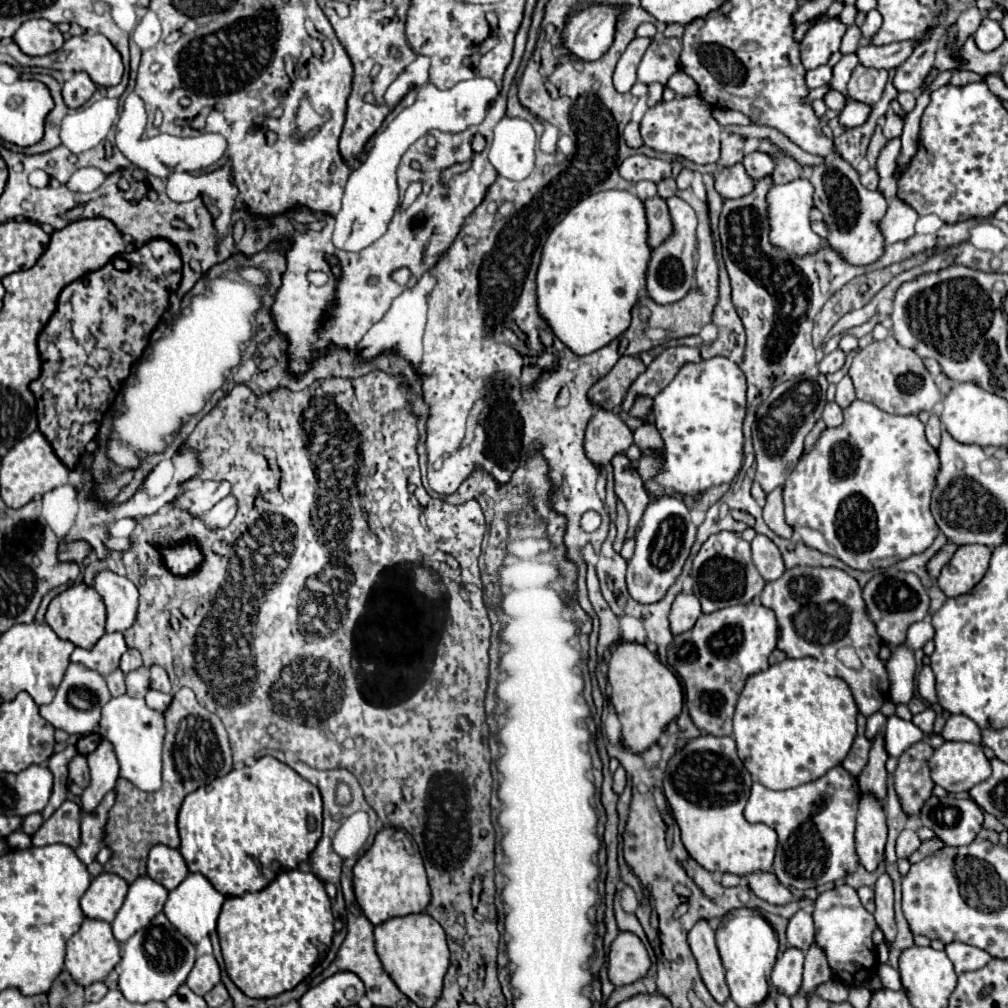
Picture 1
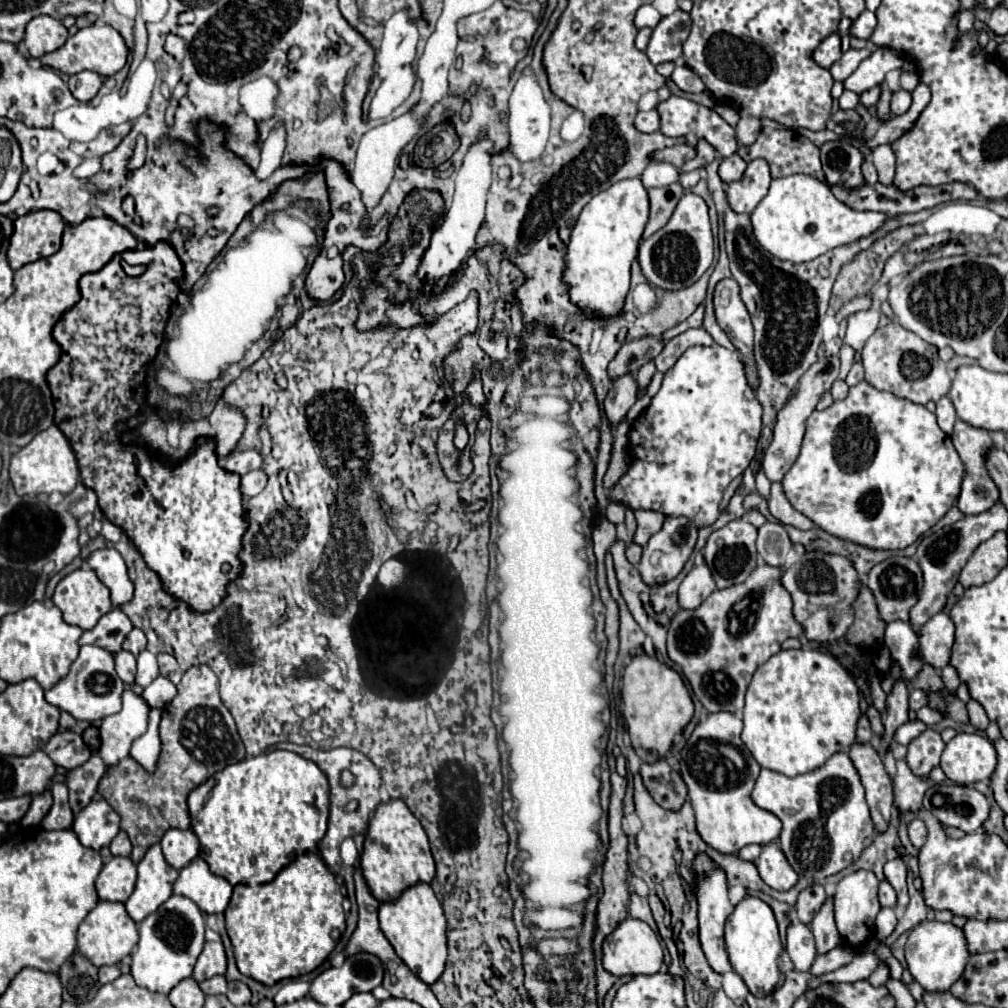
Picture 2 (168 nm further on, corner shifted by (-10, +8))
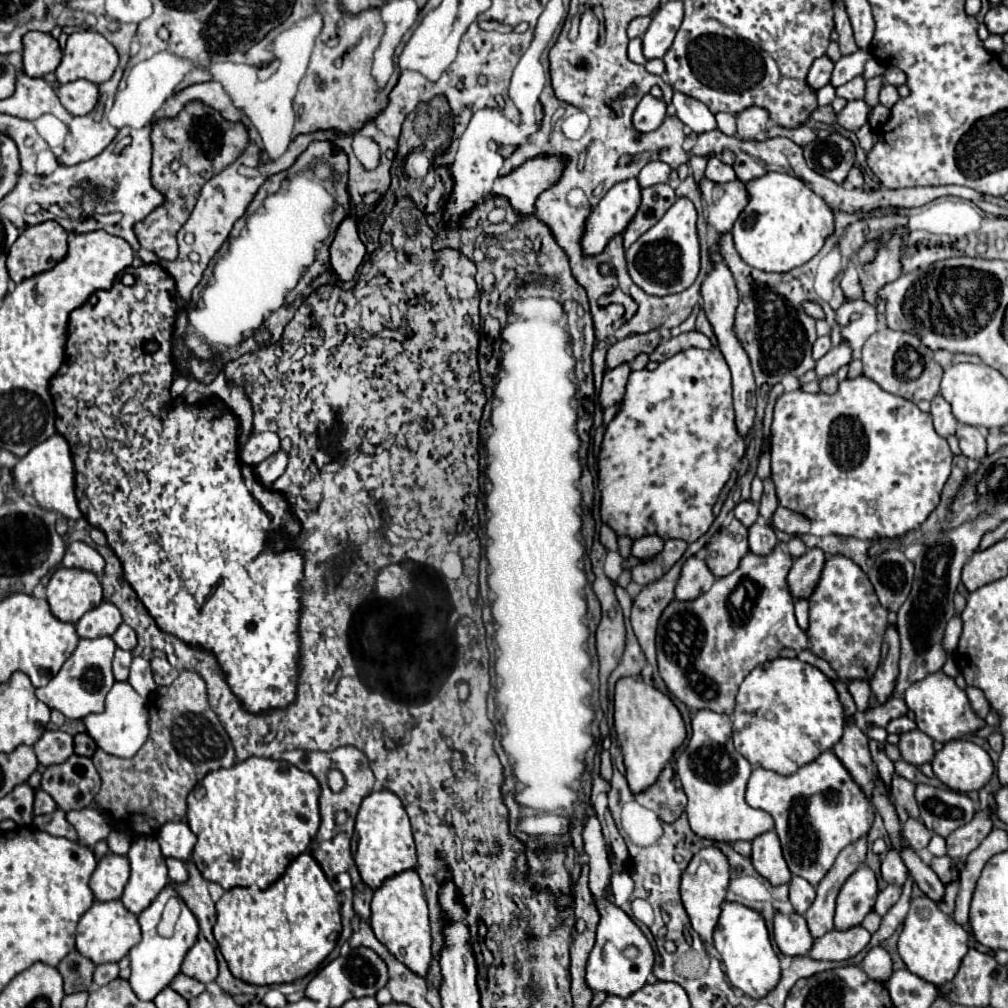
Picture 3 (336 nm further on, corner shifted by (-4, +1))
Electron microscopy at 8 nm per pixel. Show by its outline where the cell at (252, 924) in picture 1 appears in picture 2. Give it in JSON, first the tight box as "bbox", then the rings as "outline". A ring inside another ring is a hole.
{"bbox":[226,852,346,986],"outline":[[[308,852],[290,862],[272,882],[268,884],[240,884],[234,886],[232,900],[226,908],[226,930],[234,946],[238,970],[244,976],[250,976],[266,986],[274,986],[280,980],[298,978],[316,970],[334,950],[334,940],[330,932],[346,928],[345,911],[342,908],[340,886],[334,880],[334,874],[328,870],[318,854]]]}

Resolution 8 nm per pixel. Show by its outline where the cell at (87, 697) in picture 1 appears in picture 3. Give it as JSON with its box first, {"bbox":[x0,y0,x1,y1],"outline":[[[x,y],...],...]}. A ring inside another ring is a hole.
{"bbox":[36,635,116,719],"outline":[[[108,635],[96,639],[80,639],[76,651],[62,665],[60,673],[54,675],[48,685],[36,689],[36,697],[50,709],[58,709],[60,713],[64,713],[68,719],[84,719],[84,715],[104,711],[106,693],[112,689],[112,683],[116,681],[112,675],[114,651],[116,643]]]}

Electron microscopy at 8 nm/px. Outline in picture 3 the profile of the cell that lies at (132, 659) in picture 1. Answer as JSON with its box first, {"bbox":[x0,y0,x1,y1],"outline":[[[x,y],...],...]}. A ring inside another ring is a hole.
{"bbox":[112,623,136,651],"outline":[[[120,623],[120,627],[112,633],[112,639],[120,649],[126,649],[126,651],[132,651],[136,647],[136,633],[126,623]]]}

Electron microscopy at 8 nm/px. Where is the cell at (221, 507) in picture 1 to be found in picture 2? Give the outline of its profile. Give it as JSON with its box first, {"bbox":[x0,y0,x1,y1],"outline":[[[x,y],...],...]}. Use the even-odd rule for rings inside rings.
{"bbox":[240,470,266,498],"outline":[[[254,470],[254,472],[248,472],[246,476],[242,476],[240,492],[244,498],[252,498],[258,492],[262,492],[264,486],[266,486],[266,474],[262,470]]]}

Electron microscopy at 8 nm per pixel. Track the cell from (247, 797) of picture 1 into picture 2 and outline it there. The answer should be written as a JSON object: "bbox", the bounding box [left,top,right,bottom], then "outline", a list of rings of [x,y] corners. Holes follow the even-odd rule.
{"bbox":[188,750,330,886],"outline":[[[272,750],[226,766],[188,796],[192,830],[200,840],[200,858],[210,866],[210,872],[226,878],[232,886],[270,882],[296,854],[314,852],[326,834],[328,806],[330,790],[326,774],[314,762],[286,750]]]}

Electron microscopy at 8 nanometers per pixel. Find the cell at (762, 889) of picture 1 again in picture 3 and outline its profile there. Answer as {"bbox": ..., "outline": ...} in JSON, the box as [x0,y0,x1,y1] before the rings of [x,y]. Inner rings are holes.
{"bbox":[752,831,790,885],"outline":[[[766,831],[752,839],[752,865],[754,869],[766,877],[772,885],[790,883],[790,869],[782,857],[782,847],[776,831]]]}

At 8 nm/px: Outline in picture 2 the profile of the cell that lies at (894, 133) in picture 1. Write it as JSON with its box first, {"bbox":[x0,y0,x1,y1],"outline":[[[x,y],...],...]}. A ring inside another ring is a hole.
{"bbox":[890,90,912,116],"outline":[[[898,90],[898,92],[892,94],[892,106],[890,106],[890,110],[892,110],[894,116],[900,116],[900,114],[904,114],[910,108],[910,104],[912,104],[910,92]]]}

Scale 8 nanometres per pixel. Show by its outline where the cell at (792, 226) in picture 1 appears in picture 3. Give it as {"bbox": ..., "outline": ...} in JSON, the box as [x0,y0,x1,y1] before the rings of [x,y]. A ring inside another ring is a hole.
{"bbox":[732,173,834,273],"outline":[[[766,173],[762,177],[744,181],[748,203],[732,227],[732,239],[738,255],[750,267],[768,273],[786,273],[810,261],[824,239],[834,231],[834,215],[804,181],[784,175]]]}

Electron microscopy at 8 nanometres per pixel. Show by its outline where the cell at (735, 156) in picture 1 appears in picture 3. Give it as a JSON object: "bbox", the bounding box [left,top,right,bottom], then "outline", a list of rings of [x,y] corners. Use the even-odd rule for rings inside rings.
{"bbox":[736,105,770,139],"outline":[[[752,105],[752,107],[744,109],[744,111],[740,111],[736,115],[736,121],[738,121],[738,135],[742,139],[752,139],[760,131],[766,131],[770,115],[768,115],[768,111],[764,107]]]}

